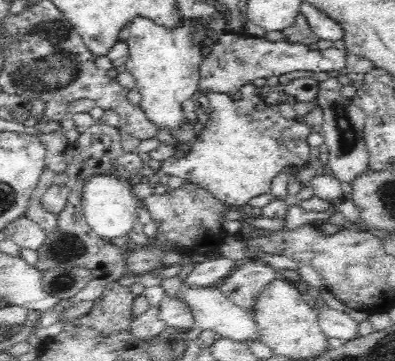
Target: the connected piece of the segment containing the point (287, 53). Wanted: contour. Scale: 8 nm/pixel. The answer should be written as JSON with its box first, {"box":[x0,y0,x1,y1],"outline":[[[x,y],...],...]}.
{"box":[198,32,345,98],"outline":[[[225,32],[209,48],[209,54],[202,56],[198,64],[198,92],[204,98],[211,93],[237,96],[239,89],[252,84],[257,78],[271,78],[289,74],[295,70],[307,72],[329,72],[340,70],[345,64],[345,49],[329,47],[311,50],[304,44],[291,44],[286,40],[269,41],[261,37],[247,36],[239,32]]]}

